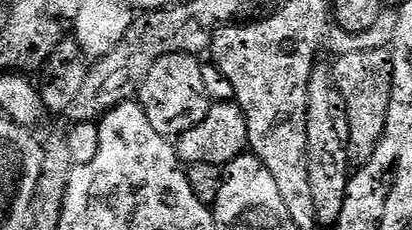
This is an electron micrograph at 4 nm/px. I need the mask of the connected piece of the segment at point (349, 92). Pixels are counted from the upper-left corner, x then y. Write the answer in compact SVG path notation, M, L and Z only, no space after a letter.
M390 49L341 54L334 59L335 86L345 96L347 119L351 140L347 144L347 157L352 163L368 162L377 152L377 144L385 132L391 85L393 84L393 60Z

